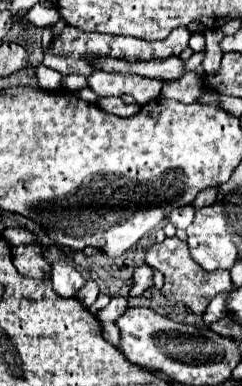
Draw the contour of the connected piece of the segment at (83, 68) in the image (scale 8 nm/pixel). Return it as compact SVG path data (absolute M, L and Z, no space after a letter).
M68 24L68 26L64 26L64 30L60 34L52 36L52 40L48 42L48 48L44 52L44 66L50 66L50 68L58 70L64 76L80 74L84 78L90 78L98 70L98 64L96 64L96 60L92 60L88 56L94 56L94 58L112 56L112 58L120 58L120 60L126 60L126 62L150 62L154 58L178 56L188 46L188 38L190 38L190 32L184 26L172 30L172 34L166 40L142 42L140 38L132 38L132 36L112 36L112 34L100 34L100 32L82 32L82 30L76 30L76 26Z

